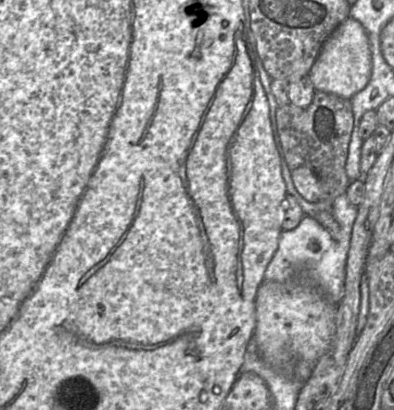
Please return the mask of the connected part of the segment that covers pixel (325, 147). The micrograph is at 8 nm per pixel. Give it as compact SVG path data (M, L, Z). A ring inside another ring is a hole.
M316 91L311 104L300 108L291 102L278 107L276 120L281 145L289 170L308 167L320 180L324 200L333 202L347 192L351 180L345 170L353 130L351 99Z

